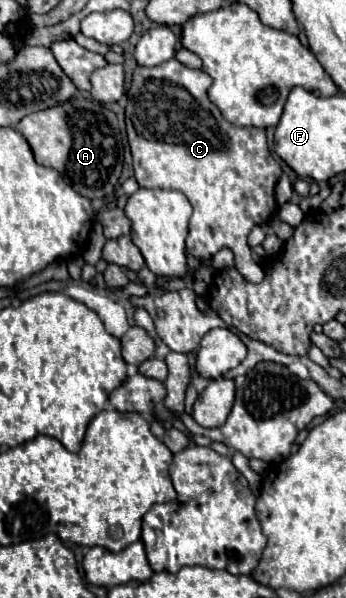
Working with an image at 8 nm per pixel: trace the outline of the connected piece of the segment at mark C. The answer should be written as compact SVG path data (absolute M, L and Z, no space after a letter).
M171 58L165 64L147 68L137 66L127 90L127 140L133 154L133 170L141 188L165 188L179 190L187 196L193 206L193 216L187 236L187 252L195 258L213 256L221 248L231 248L235 254L235 268L249 282L263 280L263 270L251 258L247 244L247 234L253 226L269 222L275 214L275 184L281 176L281 166L267 150L267 138L263 128L239 128L223 118L219 108L209 100L209 88L213 78L203 72L181 64L177 58Z

